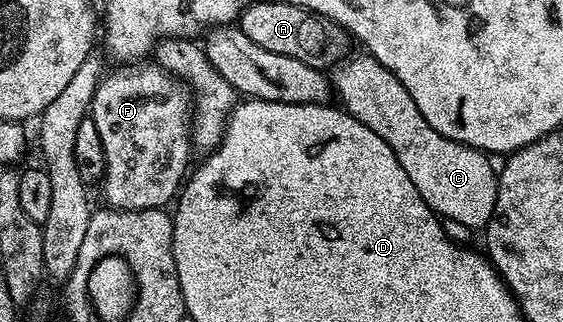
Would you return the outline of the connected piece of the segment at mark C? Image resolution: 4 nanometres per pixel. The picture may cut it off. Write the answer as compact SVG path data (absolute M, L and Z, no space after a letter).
M348 54L346 59L335 64L329 75L343 110L357 117L361 125L369 125L369 129L393 149L397 161L401 161L401 169L405 169L425 205L429 205L436 215L444 220L452 219L463 227L486 228L497 205L499 188L499 177L489 166L487 155L437 133L437 129L421 117L421 109L417 109L413 97L409 97L409 89L397 81L392 71L385 69L385 65L371 55L355 54Z

